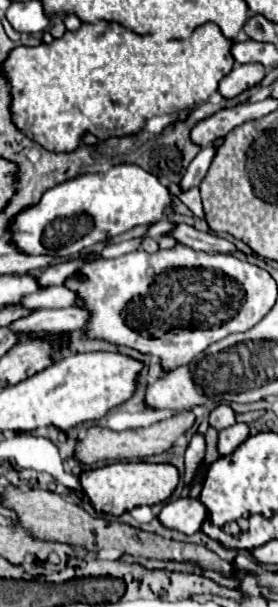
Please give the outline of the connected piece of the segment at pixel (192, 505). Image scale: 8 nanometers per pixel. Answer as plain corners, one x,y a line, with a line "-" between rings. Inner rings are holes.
178,498
174,502
164,504
158,520
172,530
178,530
182,534
194,534
202,528
206,518
206,506
200,500
192,498

